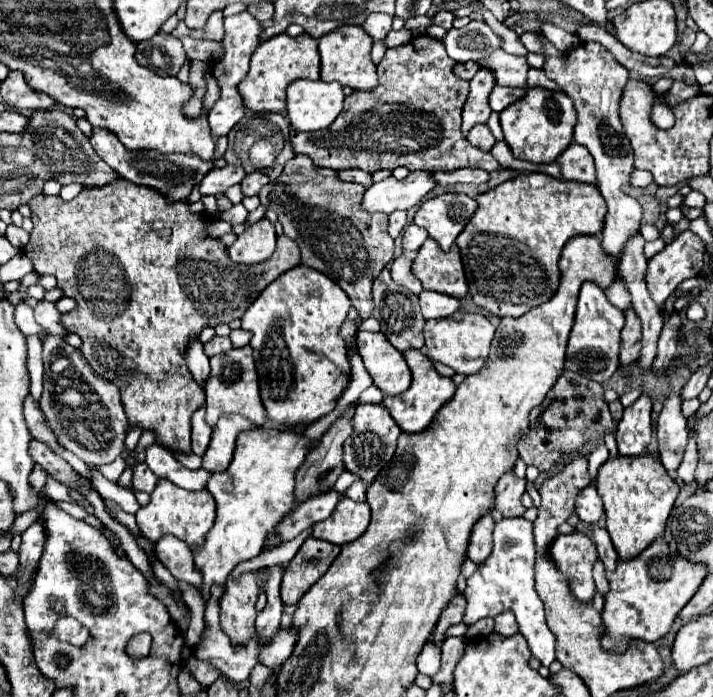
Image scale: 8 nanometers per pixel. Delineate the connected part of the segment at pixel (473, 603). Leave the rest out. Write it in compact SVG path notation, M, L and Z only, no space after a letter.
M504 518L502 522L498 522L494 528L494 550L490 558L468 578L468 586L464 590L464 598L468 600L464 622L474 624L480 618L496 616L511 609L516 614L520 632L526 636L532 656L538 658L542 666L550 666L556 660L556 638L546 624L544 604L534 590L534 562L536 544L532 522L524 518Z

